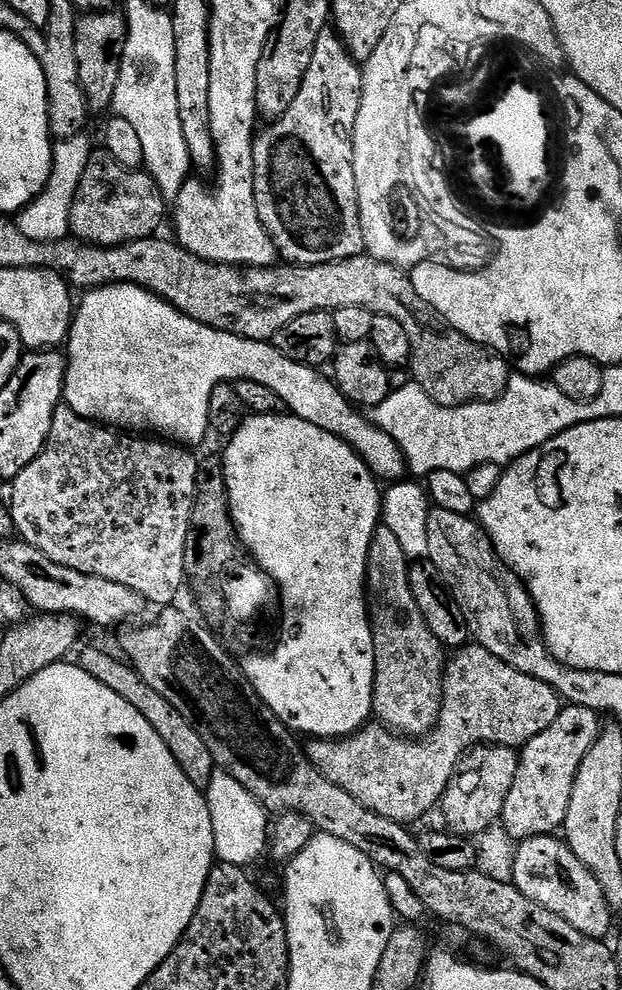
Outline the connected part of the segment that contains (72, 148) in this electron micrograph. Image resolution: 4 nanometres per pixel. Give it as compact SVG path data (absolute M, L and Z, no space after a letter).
M83 132L77 136L65 137L53 145L52 174L43 194L15 217L16 229L26 234L26 238L34 238L34 242L54 242L69 237L73 198L93 159L92 142L87 136Z

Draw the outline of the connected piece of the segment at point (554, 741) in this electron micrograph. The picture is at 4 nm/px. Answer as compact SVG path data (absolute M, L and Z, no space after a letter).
M568 704L561 707L553 724L546 726L546 730L530 738L530 742L519 749L518 774L514 786L510 786L510 794L506 794L500 815L502 825L515 841L546 836L563 825L566 810L570 810L570 794L574 790L578 766L582 766L582 758L590 754L590 746L594 746L600 737L601 727L601 713L586 706Z

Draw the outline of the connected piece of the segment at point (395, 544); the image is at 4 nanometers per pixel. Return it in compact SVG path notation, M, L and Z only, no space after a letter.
M386 527L376 529L372 539L372 554L368 557L368 583L366 599L372 621L372 637L376 651L376 673L374 674L374 698L372 711L383 727L405 737L419 738L428 735L440 723L442 707L442 681L446 667L444 644L426 626L418 602L414 602L414 590L410 586L410 561L406 550L402 550L398 537Z

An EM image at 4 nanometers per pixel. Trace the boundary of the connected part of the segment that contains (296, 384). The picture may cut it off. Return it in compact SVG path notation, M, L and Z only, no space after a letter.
M108 284L104 288L94 288L83 293L84 301L79 301L78 307L75 309L72 318L72 329L68 331L68 339L66 341L66 359L68 361L68 369L64 375L64 399L63 403L69 408L73 408L77 414L87 420L95 420L105 427L113 430L127 430L132 434L155 434L167 441L177 443L181 446L192 446L188 444L200 444L204 438L210 434L209 410L210 396L214 388L220 383L239 382L241 380L249 380L250 382L258 382L262 386L266 386L266 390L274 390L274 394L278 394L278 398L282 398L285 409L291 415L302 418L312 425L318 426L318 430L326 430L330 434L334 434L338 438L342 438L348 445L360 455L366 462L366 466L371 470L373 476L381 482L399 482L405 479L406 465L404 463L404 455L398 446L398 442L394 442L394 438L390 438L390 434L386 434L386 430L382 430L371 419L368 420L363 411L357 405L350 401L340 393L335 379L328 380L323 375L321 369L311 368L305 364L294 362L290 358L286 358L286 354L282 354L277 350L275 343L267 340L251 340L250 338L242 338L235 336L229 332L222 330L214 330L210 326L206 326L202 322L194 322L194 318L190 318L186 314L182 314L172 304L167 304L160 296L148 292L144 288L139 288L137 284Z

